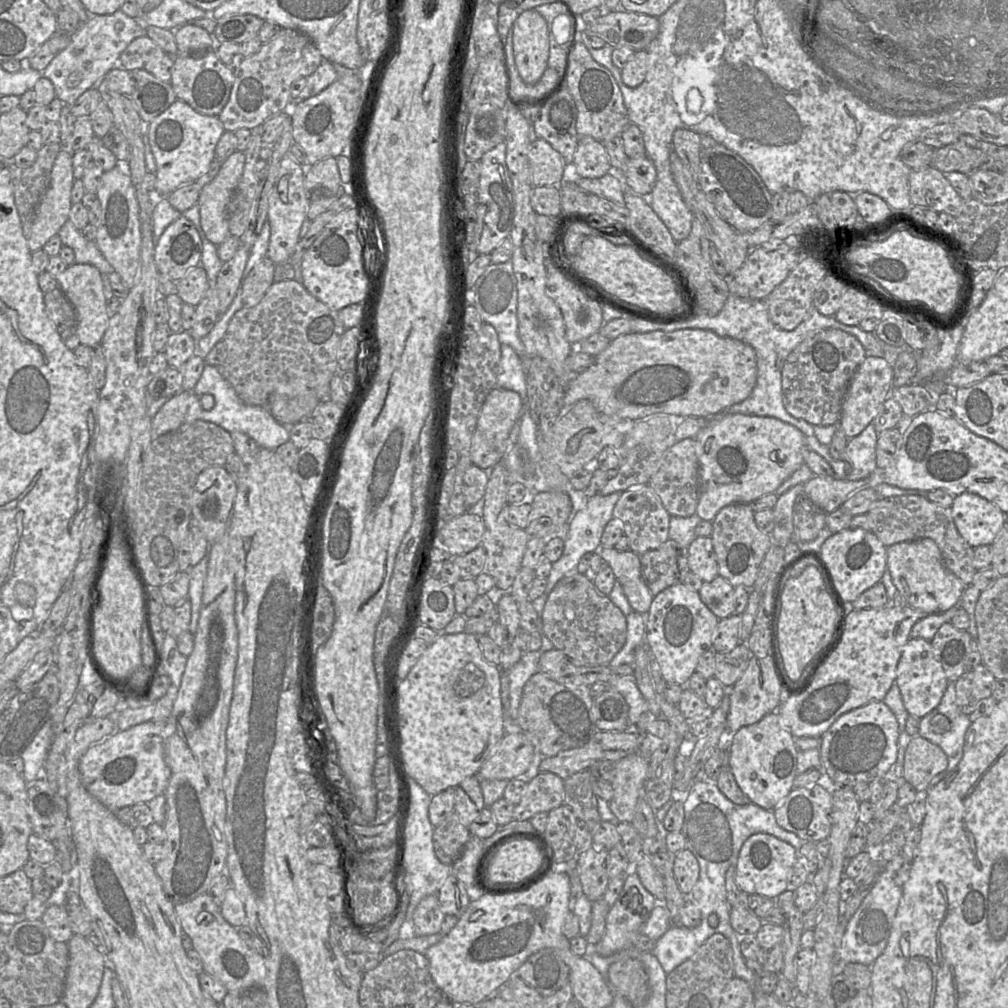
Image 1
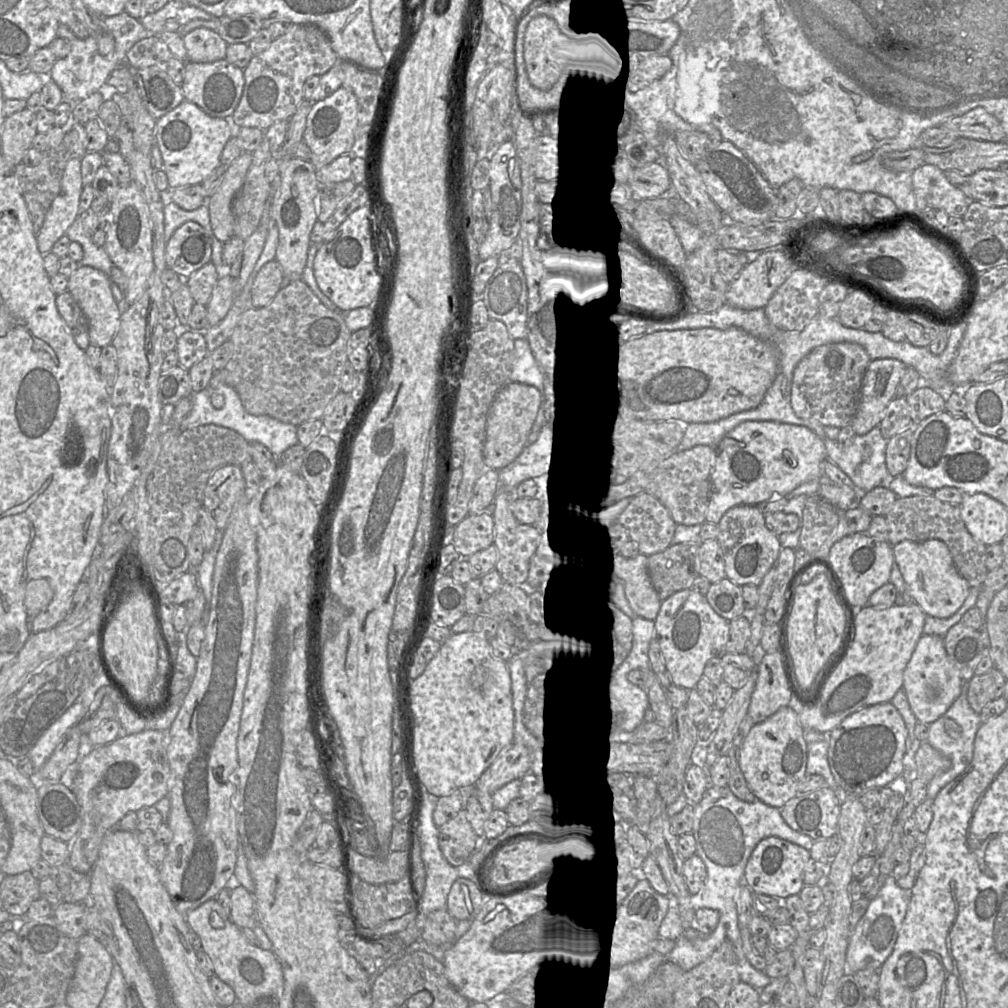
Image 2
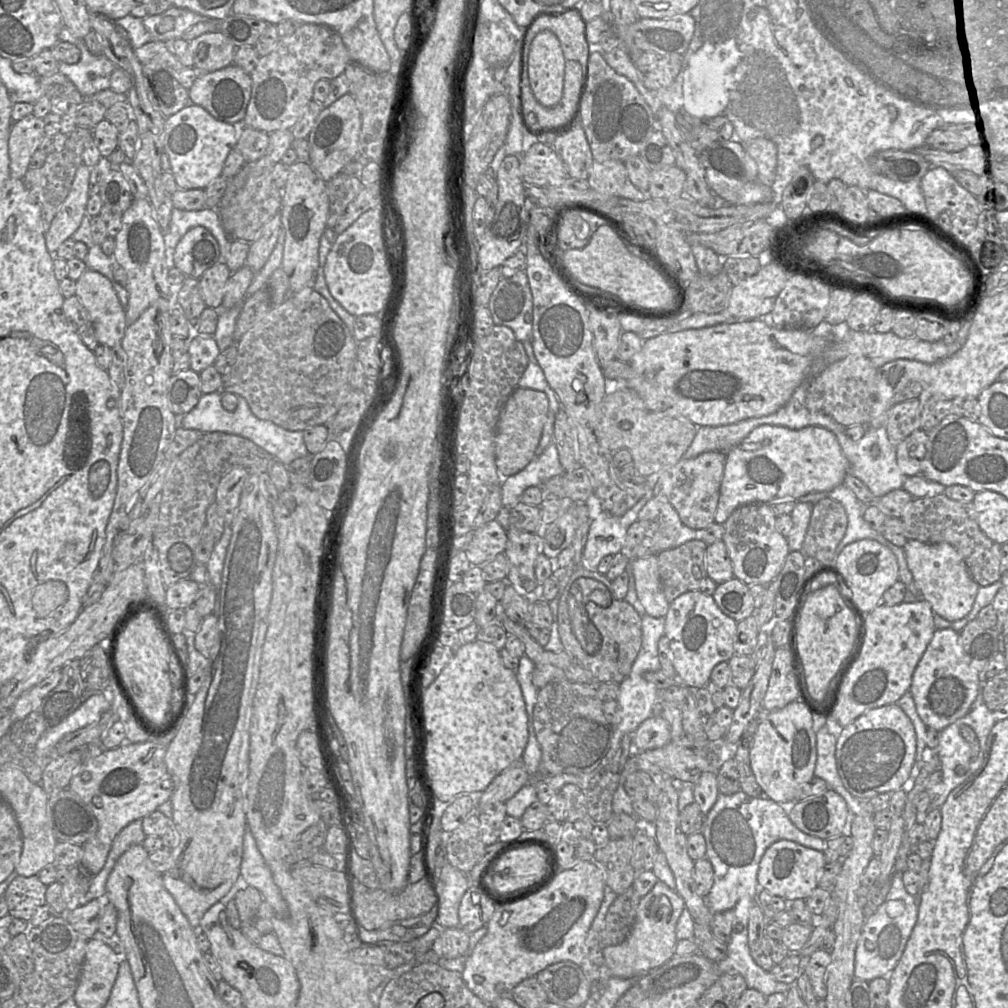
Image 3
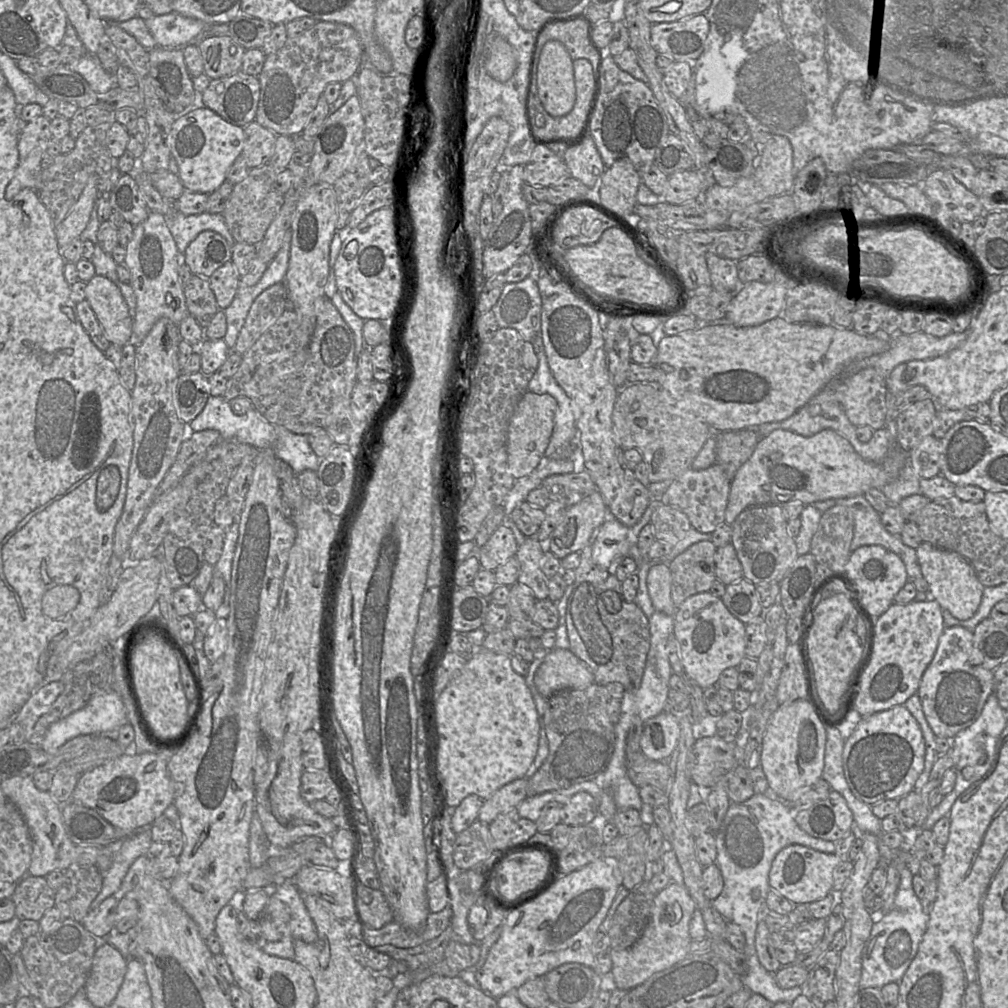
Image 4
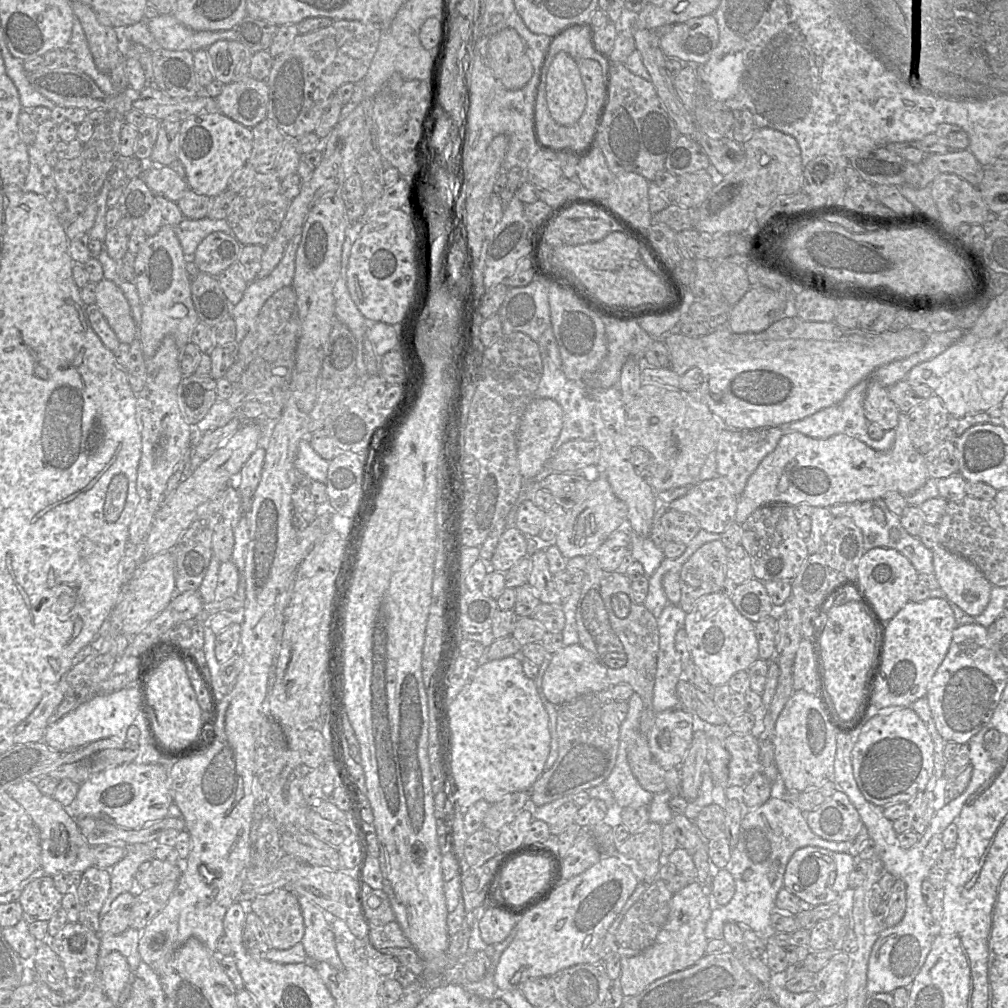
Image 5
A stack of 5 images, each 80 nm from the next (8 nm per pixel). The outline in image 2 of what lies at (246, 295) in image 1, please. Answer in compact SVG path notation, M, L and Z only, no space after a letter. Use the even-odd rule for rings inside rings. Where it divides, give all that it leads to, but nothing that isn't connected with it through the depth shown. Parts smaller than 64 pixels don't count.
M275 259L266 263L251 287L252 308L267 306L282 288L283 278L283 268Z

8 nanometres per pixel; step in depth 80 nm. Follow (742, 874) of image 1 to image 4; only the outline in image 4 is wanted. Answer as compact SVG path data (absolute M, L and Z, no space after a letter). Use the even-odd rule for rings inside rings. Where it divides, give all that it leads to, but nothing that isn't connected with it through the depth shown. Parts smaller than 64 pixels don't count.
M789 845L778 852L769 871L770 888L793 904L809 904L833 892L833 872L841 863L834 853L827 854L802 845Z

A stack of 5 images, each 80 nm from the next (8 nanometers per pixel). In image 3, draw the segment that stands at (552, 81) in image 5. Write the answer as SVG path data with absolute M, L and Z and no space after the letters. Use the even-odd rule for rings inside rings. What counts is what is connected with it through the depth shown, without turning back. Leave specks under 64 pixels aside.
M548 30L539 32L528 54L528 79L537 101L546 108L559 104L563 96L566 59L560 41Z

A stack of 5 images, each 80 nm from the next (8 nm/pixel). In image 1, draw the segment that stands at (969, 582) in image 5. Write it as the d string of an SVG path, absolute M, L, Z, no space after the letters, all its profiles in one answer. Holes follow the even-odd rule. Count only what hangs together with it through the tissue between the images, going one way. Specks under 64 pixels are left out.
M931 539L900 542L887 547L887 570L907 605L926 614L944 613L957 605L966 588L943 563L941 551Z

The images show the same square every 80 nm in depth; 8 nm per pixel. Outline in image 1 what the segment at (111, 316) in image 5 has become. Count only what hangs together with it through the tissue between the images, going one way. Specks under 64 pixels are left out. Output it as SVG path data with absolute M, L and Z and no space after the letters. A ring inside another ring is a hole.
M74 263L55 278L58 282L58 288L75 309L78 322L77 334L80 343L89 347L100 346L110 319L107 311L108 300L104 295L100 271L91 264Z

